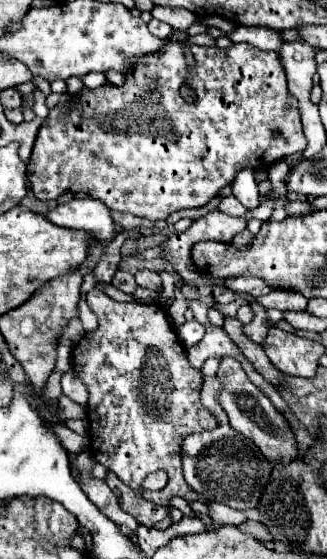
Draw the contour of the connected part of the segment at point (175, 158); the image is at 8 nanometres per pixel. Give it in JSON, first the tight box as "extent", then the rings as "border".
{"extent":[29,40,307,220],"border":[[[171,40],[169,44],[165,44],[165,48],[159,48],[157,52],[143,56],[141,60],[137,60],[137,68],[133,68],[133,72],[123,72],[125,76],[125,84],[123,86],[113,86],[111,82],[105,82],[103,86],[89,90],[83,88],[67,106],[55,106],[53,110],[49,110],[49,116],[45,118],[43,126],[39,128],[39,136],[35,140],[33,146],[33,154],[29,160],[29,184],[33,188],[33,194],[39,200],[57,200],[63,194],[89,194],[95,200],[101,200],[107,208],[111,210],[119,210],[119,212],[129,212],[133,216],[139,218],[147,218],[147,220],[165,220],[171,212],[177,210],[185,210],[185,208],[201,208],[205,206],[211,198],[217,196],[217,192],[233,182],[233,176],[241,170],[241,168],[253,168],[253,170],[269,170],[275,162],[283,160],[289,154],[295,152],[303,152],[307,148],[307,140],[303,134],[303,126],[301,126],[301,116],[297,112],[297,100],[293,100],[293,96],[287,90],[287,78],[285,78],[285,70],[281,66],[281,60],[277,56],[277,52],[265,52],[259,50],[251,44],[231,44],[229,48],[217,48],[217,46],[197,46],[191,44],[191,52],[195,56],[195,66],[189,68],[185,62],[185,54],[183,48],[187,44],[185,42],[177,42]]]}

